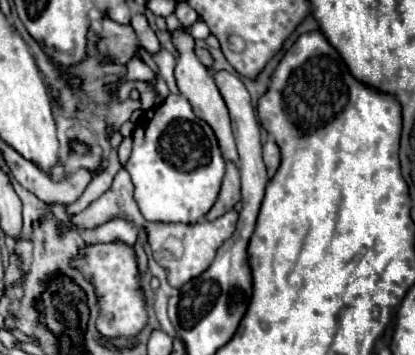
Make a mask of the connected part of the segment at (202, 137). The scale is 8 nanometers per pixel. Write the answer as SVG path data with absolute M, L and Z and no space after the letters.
M170 94L160 106L142 112L132 140L132 154L124 170L132 178L134 200L142 216L168 224L202 220L216 202L224 176L224 156L214 130L194 114L190 102L180 94Z

